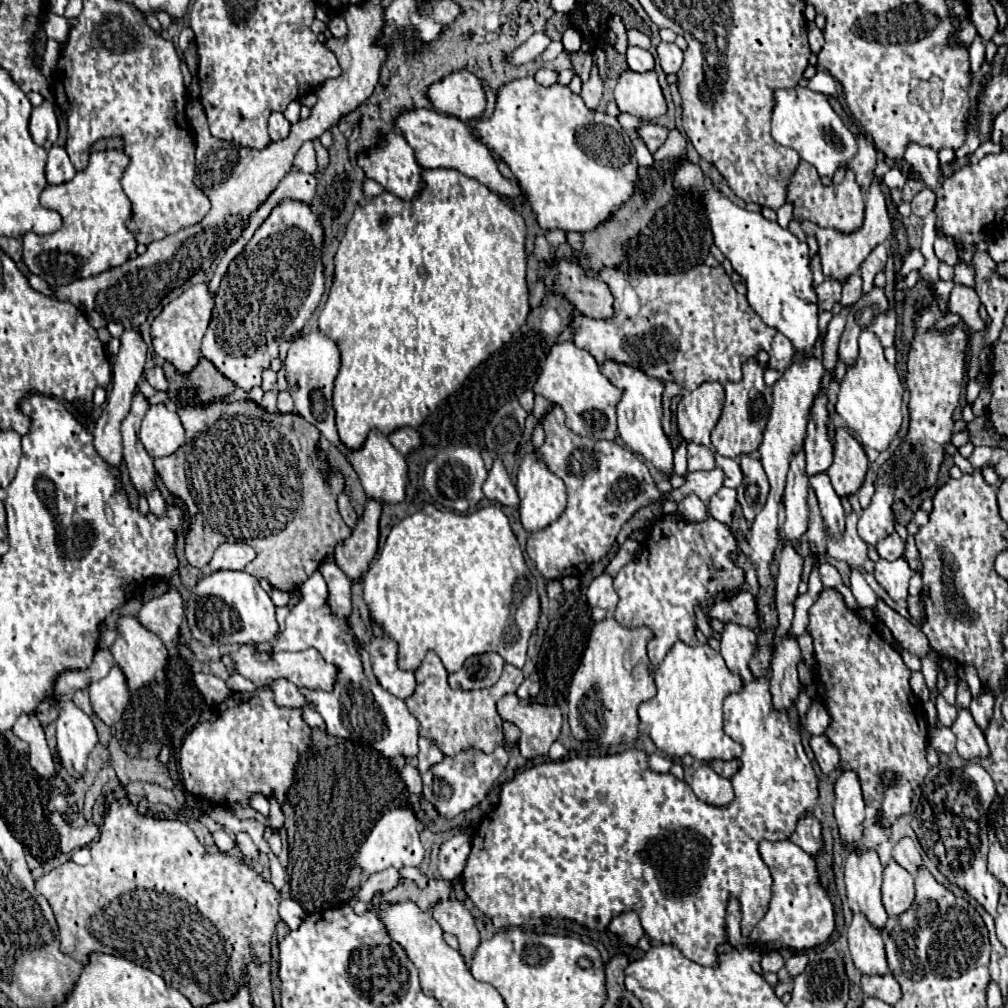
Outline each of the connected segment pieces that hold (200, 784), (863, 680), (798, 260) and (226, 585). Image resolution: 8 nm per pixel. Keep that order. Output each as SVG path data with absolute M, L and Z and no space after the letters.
M272 691L232 693L216 707L216 717L192 729L180 749L180 771L184 787L214 803L238 801L248 805L248 797L262 793L276 795L284 803L284 793L294 781L294 765L300 751L310 745L310 727L302 721L300 709L282 709L274 705Z
M824 589L824 591L820 593L818 601L816 601L816 603L812 605L812 609L810 609L808 631L812 633L812 639L814 639L814 653L816 653L816 659L818 659L818 663L816 663L816 681L818 681L820 685L824 685L824 691L826 691L824 705L826 705L826 709L828 709L828 713L830 713L830 717L832 717L832 723L828 725L828 729L826 729L824 735L826 735L826 737L830 739L830 743L836 745L836 749L840 751L840 765L838 765L838 769L834 771L834 775L838 775L842 769L854 769L854 771L858 773L858 777L860 777L864 801L878 809L878 815L882 817L882 823L884 823L884 825L890 825L896 817L900 817L900 815L904 815L904 813L910 811L910 799L912 799L912 795L914 795L914 789L924 781L924 777L926 777L926 773L928 773L928 761L926 761L928 723L926 723L926 719L924 719L924 725L922 725L920 719L918 719L918 705L920 705L920 703L918 703L916 695L912 693L912 689L910 689L910 685L908 685L912 671L904 665L900 653L898 653L894 647L890 647L890 645L880 637L880 633L874 629L874 625L868 625L866 621L862 621L862 617L860 617L856 611L846 609L844 599L842 599L842 595L840 595L836 589Z
M676 161L672 185L696 195L696 199L704 203L704 213L708 215L714 243L724 253L724 257L730 259L734 271L746 281L746 295L752 309L766 325L772 325L784 333L802 359L808 359L808 355L814 353L814 343L818 341L818 305L816 293L812 289L812 271L808 267L808 245L800 243L776 221L764 219L762 213L750 213L734 205L714 187L712 179L704 175L700 165L692 161Z
M214 571L196 581L190 593L190 605L196 611L198 629L218 645L240 645L270 641L278 633L276 607L258 579L246 571Z

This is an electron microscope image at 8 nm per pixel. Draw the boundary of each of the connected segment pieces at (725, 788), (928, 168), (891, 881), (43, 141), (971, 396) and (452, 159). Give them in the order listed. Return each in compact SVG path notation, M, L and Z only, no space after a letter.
M700 765L694 771L694 779L690 783L692 791L696 793L698 799L712 803L712 805L728 805L730 799L734 797L732 785L728 779L720 777L710 765Z
M908 143L904 151L904 161L912 165L914 171L920 173L926 187L936 189L938 187L938 157L936 151L930 147L924 147L920 143Z
M890 861L884 867L882 875L882 903L890 917L904 913L914 901L914 877L900 867L896 861Z
M44 101L40 107L32 109L30 135L32 135L34 143L44 147L46 151L56 143L58 121L56 121L56 113L54 113L54 105L50 101Z
M982 373L974 381L968 381L968 385L966 385L966 401L968 401L968 405L974 405L982 385L984 385L984 375Z
M416 109L416 111L404 111L404 115L400 115L400 119L394 121L394 127L406 139L406 143L414 149L416 161L422 169L436 169L436 167L456 169L462 175L478 179L480 183L484 183L486 187L490 187L502 197L506 195L514 201L522 201L520 187L514 181L508 181L500 175L498 165L494 157L490 155L490 151L478 139L474 139L468 125L462 123L460 119L446 117L432 109Z

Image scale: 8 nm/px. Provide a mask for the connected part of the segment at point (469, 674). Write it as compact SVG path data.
M498 653L474 655L462 665L460 671L448 675L448 685L452 689L464 689L464 691L492 687L500 679L502 665L504 659Z

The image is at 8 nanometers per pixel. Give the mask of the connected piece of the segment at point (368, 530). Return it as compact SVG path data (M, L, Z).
M368 499L362 517L352 529L352 535L344 539L344 543L338 543L334 549L336 565L354 581L368 571L370 561L378 551L380 511L382 511L382 503L376 499Z

